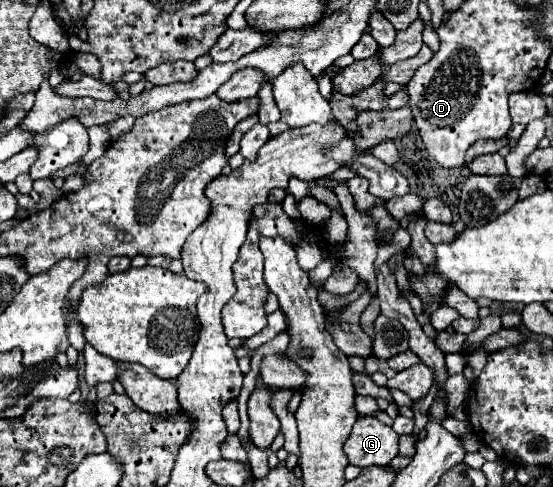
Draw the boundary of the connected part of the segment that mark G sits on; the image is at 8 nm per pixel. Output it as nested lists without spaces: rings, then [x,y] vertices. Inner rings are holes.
[[[366,416],[354,424],[352,434],[344,444],[344,452],[354,466],[384,466],[398,456],[398,438],[400,436],[392,426]]]

